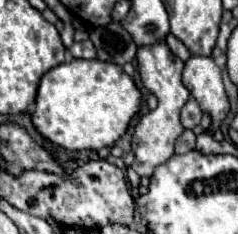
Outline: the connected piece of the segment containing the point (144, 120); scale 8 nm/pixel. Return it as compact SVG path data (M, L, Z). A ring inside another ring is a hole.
M165 40L151 44L151 46L141 46L137 50L137 66L139 66L143 84L157 96L159 106L155 110L151 110L149 114L141 116L135 126L135 132L133 132L135 162L131 168L139 176L151 176L159 164L163 164L165 160L169 160L173 156L173 144L185 130L179 122L179 110L189 100L189 90L181 82L183 60L179 60L179 56L173 56L173 52L169 50Z

